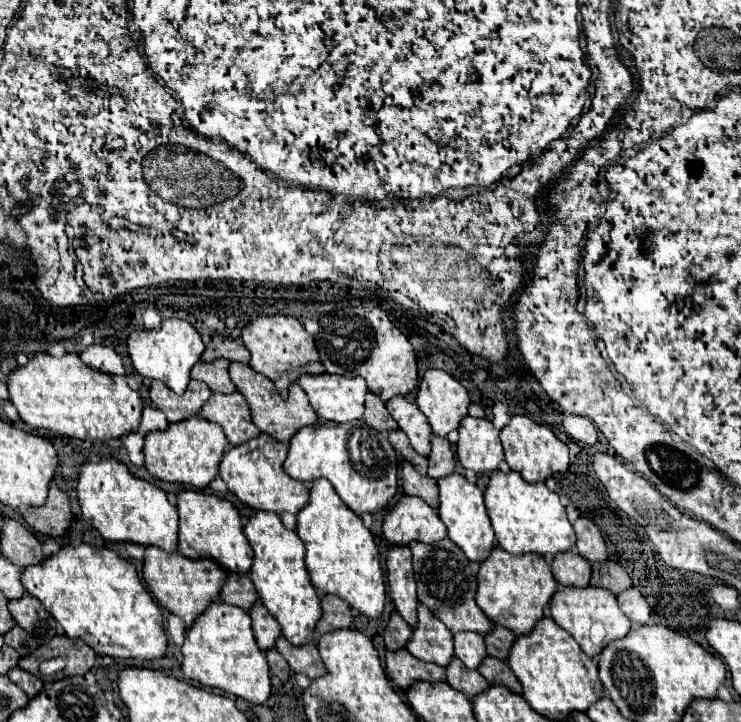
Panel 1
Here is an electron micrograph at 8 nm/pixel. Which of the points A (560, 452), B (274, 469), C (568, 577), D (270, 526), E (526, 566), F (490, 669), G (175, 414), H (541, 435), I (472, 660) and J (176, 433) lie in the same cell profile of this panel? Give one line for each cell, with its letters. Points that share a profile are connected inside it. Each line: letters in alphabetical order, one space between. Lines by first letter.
A H
B
C
D
E
F
G
I
J

